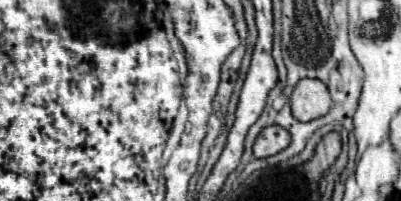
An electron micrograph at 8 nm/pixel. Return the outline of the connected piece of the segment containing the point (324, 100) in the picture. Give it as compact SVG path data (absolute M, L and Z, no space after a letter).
M304 78L296 84L290 104L292 104L294 118L298 118L300 122L310 122L314 118L326 116L330 112L332 100L324 82Z

